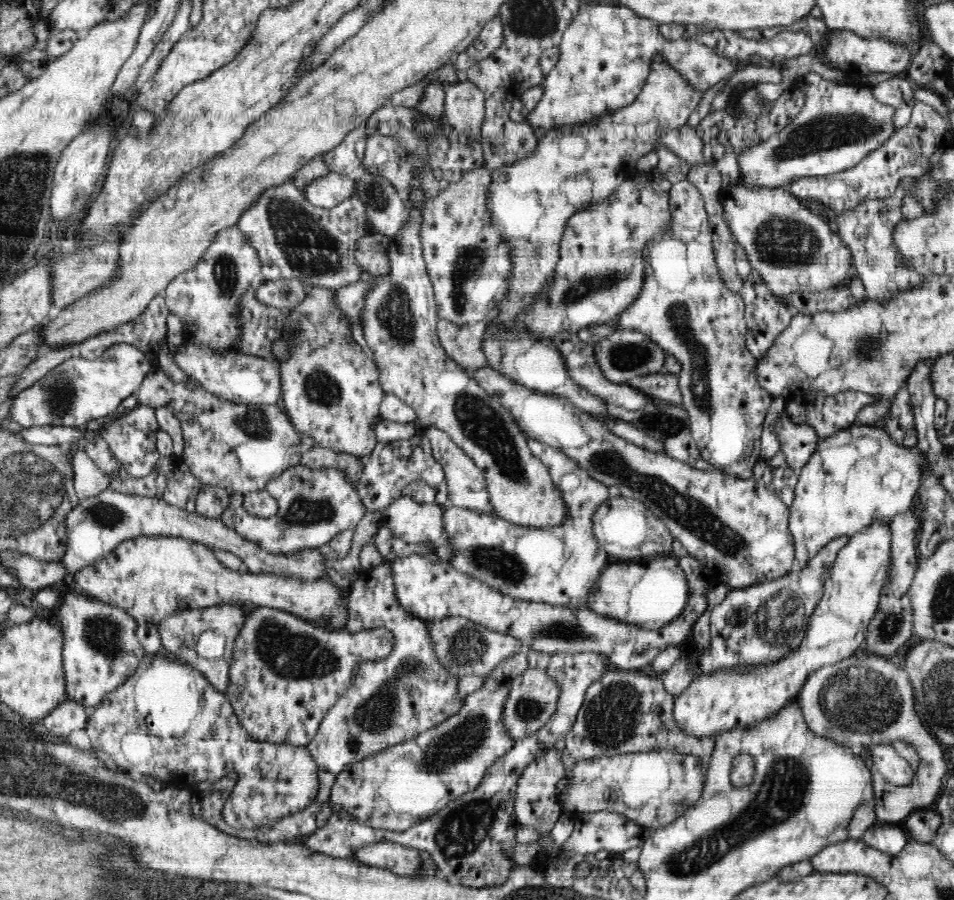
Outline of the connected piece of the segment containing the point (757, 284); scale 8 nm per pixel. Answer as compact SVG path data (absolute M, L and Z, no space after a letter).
M752 269L750 274L747 274L740 294L745 302L746 346L759 359L766 354L774 339L791 323L792 316L788 311L787 303L770 290L756 269Z

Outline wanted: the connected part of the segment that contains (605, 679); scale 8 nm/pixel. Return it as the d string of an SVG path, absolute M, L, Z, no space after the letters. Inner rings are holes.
M606 670L587 686L574 724L561 742L565 768L590 758L654 751L695 755L707 768L714 737L686 734L674 718L673 708L674 696L665 689L660 677L640 676L637 671Z

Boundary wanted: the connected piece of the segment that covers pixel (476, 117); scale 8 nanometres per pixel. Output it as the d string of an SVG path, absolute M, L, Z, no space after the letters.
M468 78L445 87L444 120L458 133L477 140L485 118L485 96Z

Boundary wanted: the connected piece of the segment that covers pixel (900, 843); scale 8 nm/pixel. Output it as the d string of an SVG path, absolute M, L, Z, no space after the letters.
M874 822L860 840L879 852L895 856L905 850L910 837L902 825Z

